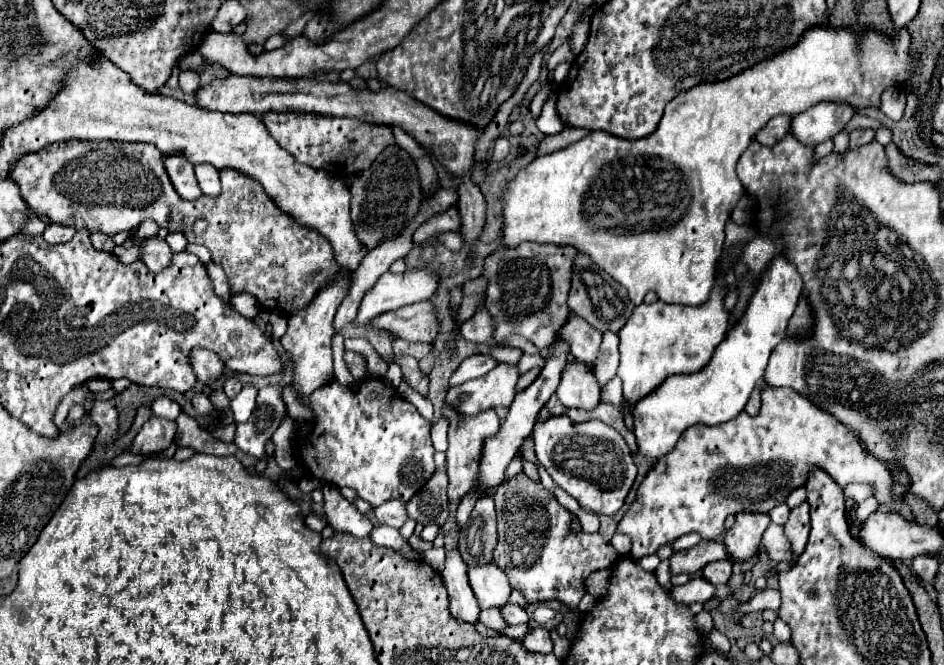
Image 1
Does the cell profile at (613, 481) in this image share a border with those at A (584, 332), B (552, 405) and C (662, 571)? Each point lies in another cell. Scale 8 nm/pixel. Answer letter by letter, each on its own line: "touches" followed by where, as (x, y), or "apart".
A: apart
B: touches (551, 415)
C: apart

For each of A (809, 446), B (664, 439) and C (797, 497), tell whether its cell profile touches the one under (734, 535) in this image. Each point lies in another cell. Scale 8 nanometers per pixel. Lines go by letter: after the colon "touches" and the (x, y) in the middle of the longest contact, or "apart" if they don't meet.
A: touches (752, 511)
B: apart
C: apart

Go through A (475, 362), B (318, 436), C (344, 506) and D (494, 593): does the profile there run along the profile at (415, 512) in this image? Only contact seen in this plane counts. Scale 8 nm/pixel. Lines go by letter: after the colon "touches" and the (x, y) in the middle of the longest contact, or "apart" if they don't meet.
A: apart
B: touches (421, 486)
C: apart
D: apart

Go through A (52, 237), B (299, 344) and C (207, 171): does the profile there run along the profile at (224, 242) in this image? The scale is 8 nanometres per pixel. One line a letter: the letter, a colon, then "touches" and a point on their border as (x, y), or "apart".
A: touches (65, 225)
B: touches (316, 295)
C: touches (220, 191)

